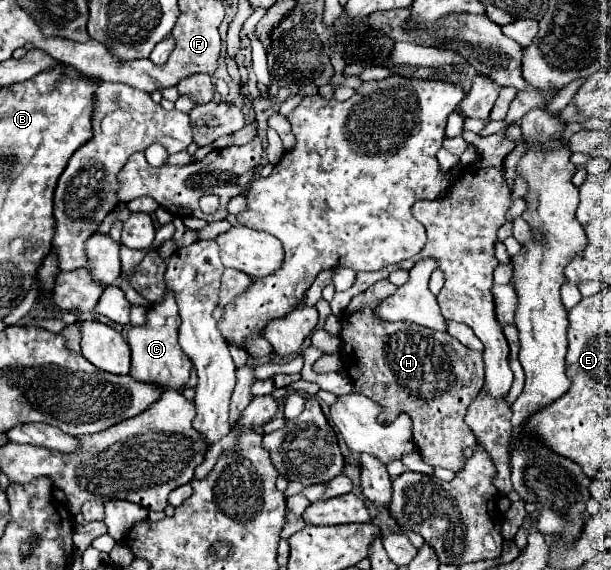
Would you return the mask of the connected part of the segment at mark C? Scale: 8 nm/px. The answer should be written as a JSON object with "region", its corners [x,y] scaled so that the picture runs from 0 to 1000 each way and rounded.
{"region":[[[280,512],[270,516],[270,526],[260,533],[250,533],[250,540],[241,551],[241,565],[227,575],[214,575],[208,586],[214,611],[214,663],[254,674],[264,684],[296,684],[303,670],[309,667],[313,653],[313,632],[300,621],[296,607],[290,604],[290,579],[296,568],[296,554],[286,533],[286,523]]]}

